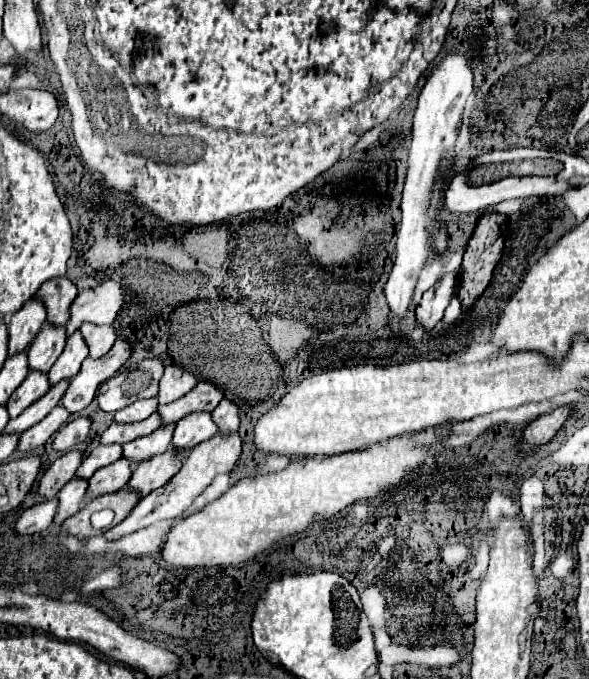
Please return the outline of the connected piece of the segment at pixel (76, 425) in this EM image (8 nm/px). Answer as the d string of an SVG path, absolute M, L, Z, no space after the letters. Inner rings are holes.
M76 418L72 422L68 422L56 436L52 442L54 452L68 452L74 450L76 444L84 442L90 430L90 420L88 418Z

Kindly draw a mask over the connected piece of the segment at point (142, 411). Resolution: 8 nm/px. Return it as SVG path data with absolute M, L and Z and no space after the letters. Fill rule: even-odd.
M156 398L142 400L142 402L134 402L134 404L126 406L126 410L120 410L118 414L114 414L114 422L118 422L118 424L142 422L142 420L146 420L150 414L154 414L154 406L158 406L158 400L156 400Z

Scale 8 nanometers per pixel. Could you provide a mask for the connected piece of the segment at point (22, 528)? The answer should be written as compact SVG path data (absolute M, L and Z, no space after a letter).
M52 498L52 500L46 500L42 504L28 508L26 512L22 512L14 524L14 532L18 536L32 536L32 534L46 530L52 524L52 518L56 514L56 508L58 508L56 502L58 500Z

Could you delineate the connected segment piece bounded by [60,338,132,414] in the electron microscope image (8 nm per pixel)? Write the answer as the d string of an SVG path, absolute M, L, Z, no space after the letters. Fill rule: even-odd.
M118 338L110 354L106 354L106 358L98 358L98 362L94 362L92 358L86 358L82 362L80 374L70 382L60 404L70 414L84 410L94 400L98 386L108 378L112 378L124 366L130 354L132 354L132 346L124 338Z

